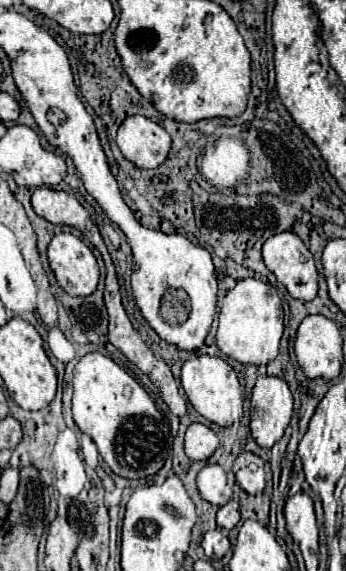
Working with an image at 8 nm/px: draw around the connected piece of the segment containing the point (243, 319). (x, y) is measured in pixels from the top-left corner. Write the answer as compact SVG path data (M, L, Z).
M240 279L236 287L226 293L216 331L216 345L226 357L238 363L266 365L278 355L282 331L284 331L282 301L274 287L258 279Z

